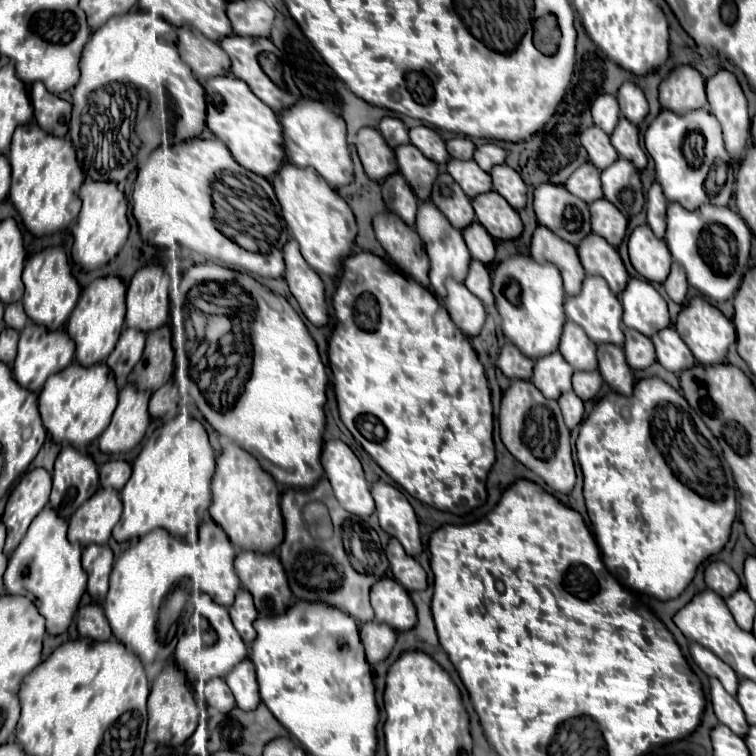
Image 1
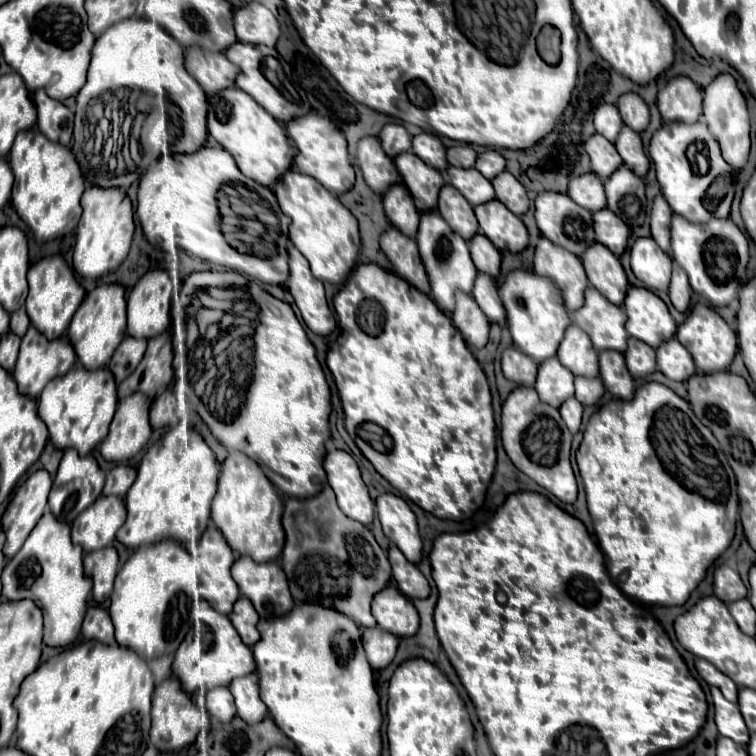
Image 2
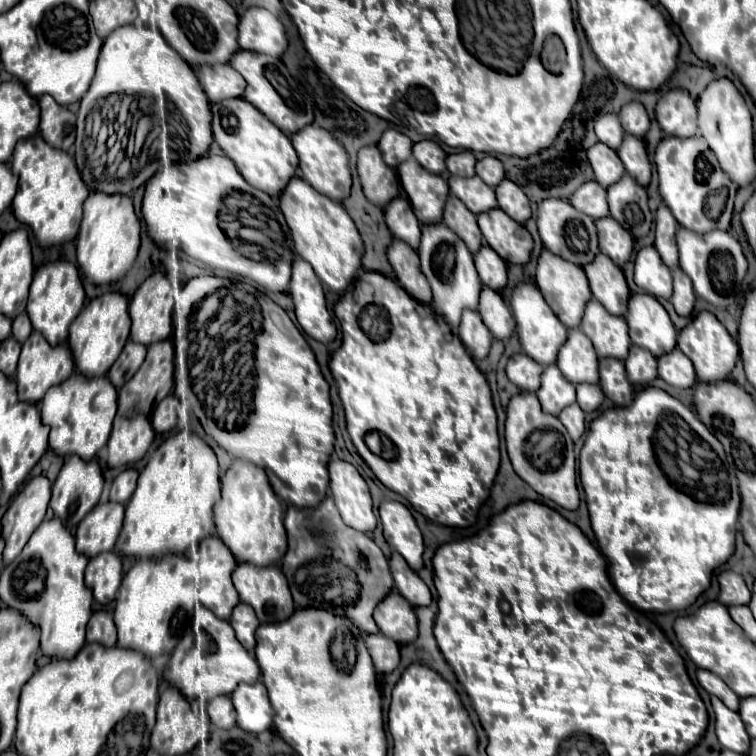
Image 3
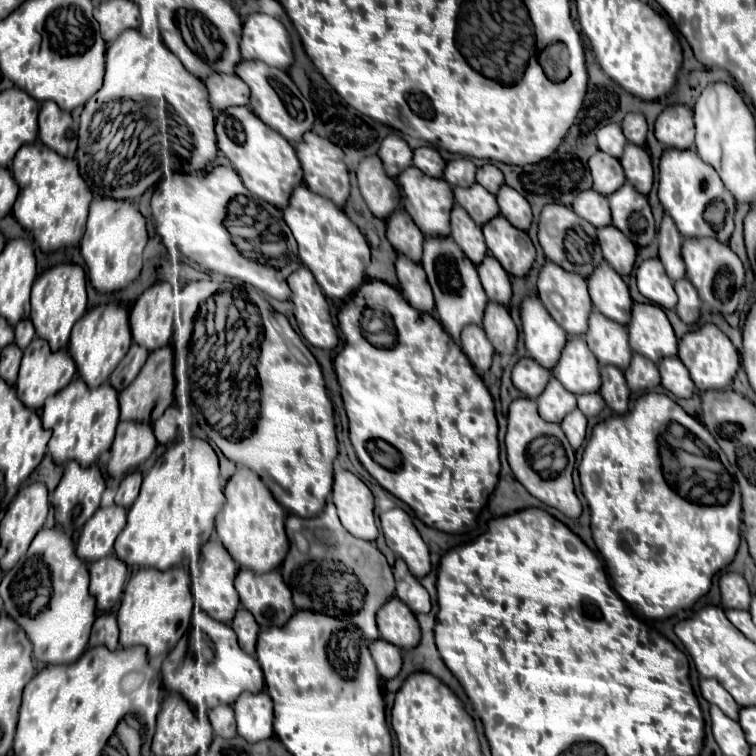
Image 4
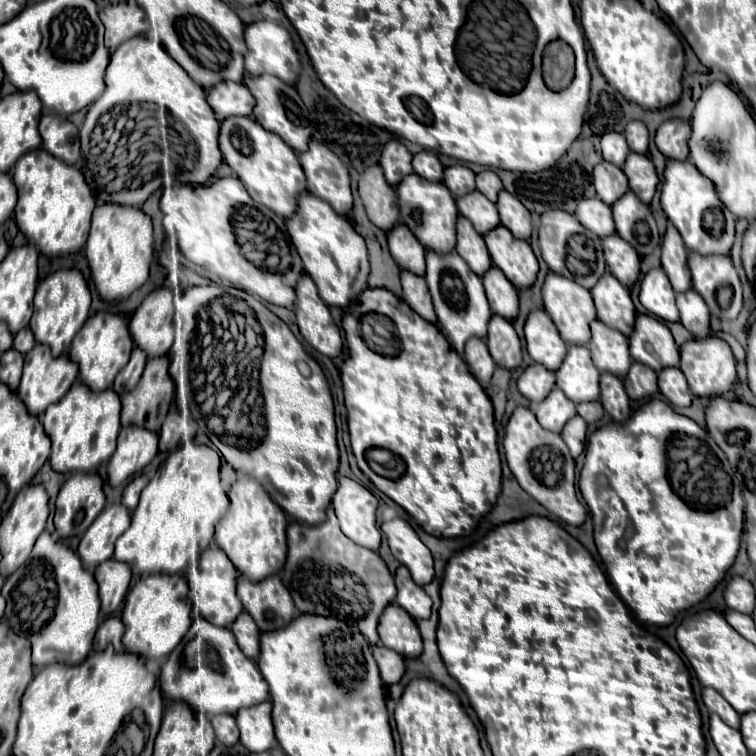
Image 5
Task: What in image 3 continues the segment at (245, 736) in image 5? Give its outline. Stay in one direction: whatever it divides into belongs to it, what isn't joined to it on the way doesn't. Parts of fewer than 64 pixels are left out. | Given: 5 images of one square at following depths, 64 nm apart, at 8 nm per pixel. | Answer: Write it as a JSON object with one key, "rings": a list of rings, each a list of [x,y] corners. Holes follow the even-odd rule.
{"rings":[[[260,680],[252,684],[238,684],[232,692],[232,702],[238,712],[238,726],[246,732],[262,732],[272,726],[272,708]]]}

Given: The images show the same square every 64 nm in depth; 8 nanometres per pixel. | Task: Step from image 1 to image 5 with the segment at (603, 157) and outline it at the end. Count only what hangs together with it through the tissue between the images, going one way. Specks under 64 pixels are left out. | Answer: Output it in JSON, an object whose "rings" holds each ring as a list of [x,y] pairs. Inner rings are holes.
{"rings":[[[602,160],[594,166],[594,186],[596,186],[596,194],[606,202],[606,204],[614,204],[626,190],[628,190],[628,180],[626,174],[612,162]]]}

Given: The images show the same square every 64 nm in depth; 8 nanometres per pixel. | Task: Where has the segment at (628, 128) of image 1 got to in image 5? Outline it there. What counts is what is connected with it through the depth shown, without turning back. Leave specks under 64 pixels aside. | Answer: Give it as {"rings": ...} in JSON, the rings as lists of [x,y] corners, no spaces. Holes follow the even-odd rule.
{"rings":[[[630,152],[622,170],[628,176],[628,184],[630,184],[632,192],[636,192],[636,196],[642,202],[650,204],[654,190],[656,190],[656,184],[658,184],[658,176],[656,176],[652,160],[646,154]]]}

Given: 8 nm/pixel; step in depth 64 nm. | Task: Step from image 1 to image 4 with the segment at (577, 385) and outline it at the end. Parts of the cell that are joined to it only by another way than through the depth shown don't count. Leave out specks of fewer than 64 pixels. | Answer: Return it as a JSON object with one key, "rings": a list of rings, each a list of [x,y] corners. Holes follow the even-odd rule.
{"rings":[[[584,392],[578,396],[578,408],[584,416],[596,416],[604,408],[604,398],[600,392]]]}

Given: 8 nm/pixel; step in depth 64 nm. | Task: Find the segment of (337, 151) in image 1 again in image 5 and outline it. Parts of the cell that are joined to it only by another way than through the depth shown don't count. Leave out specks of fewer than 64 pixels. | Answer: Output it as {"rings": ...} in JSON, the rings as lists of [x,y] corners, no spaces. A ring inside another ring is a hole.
{"rings":[[[310,138],[306,152],[298,152],[298,158],[306,174],[308,192],[330,202],[338,214],[346,216],[352,206],[352,192],[350,174],[342,160],[314,138]]]}

